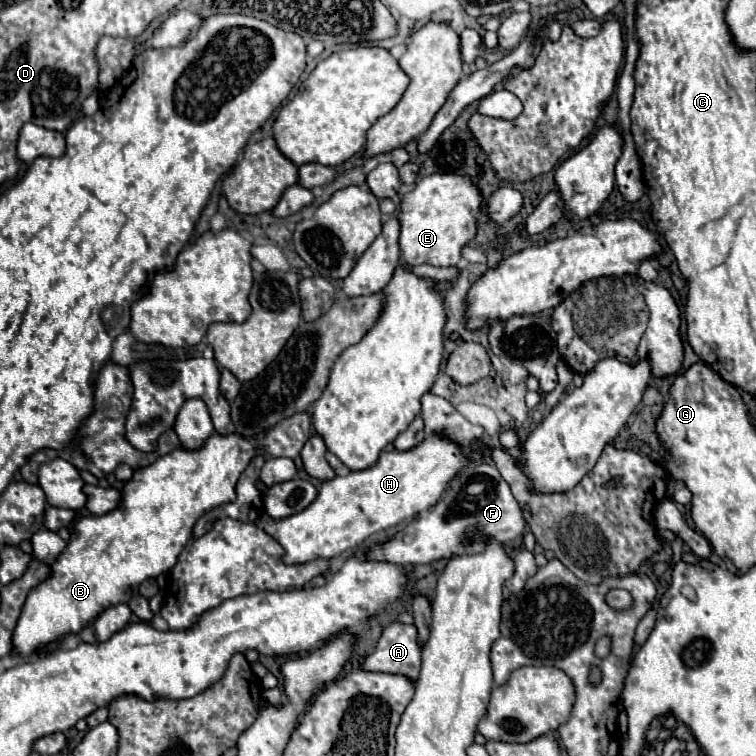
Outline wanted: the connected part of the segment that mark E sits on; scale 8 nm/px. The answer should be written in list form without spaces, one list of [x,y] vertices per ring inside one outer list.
[[[433,173],[419,179],[413,191],[399,201],[397,219],[401,223],[399,247],[407,265],[429,263],[435,267],[453,267],[461,259],[461,247],[475,237],[481,195],[469,177],[455,173]]]

